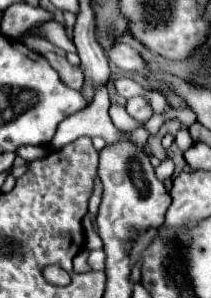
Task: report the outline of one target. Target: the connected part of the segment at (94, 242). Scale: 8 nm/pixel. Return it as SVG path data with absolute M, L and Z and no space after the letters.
M85 216L82 224L86 234L86 248L88 250L102 249L103 243L99 235L94 231L91 220Z

